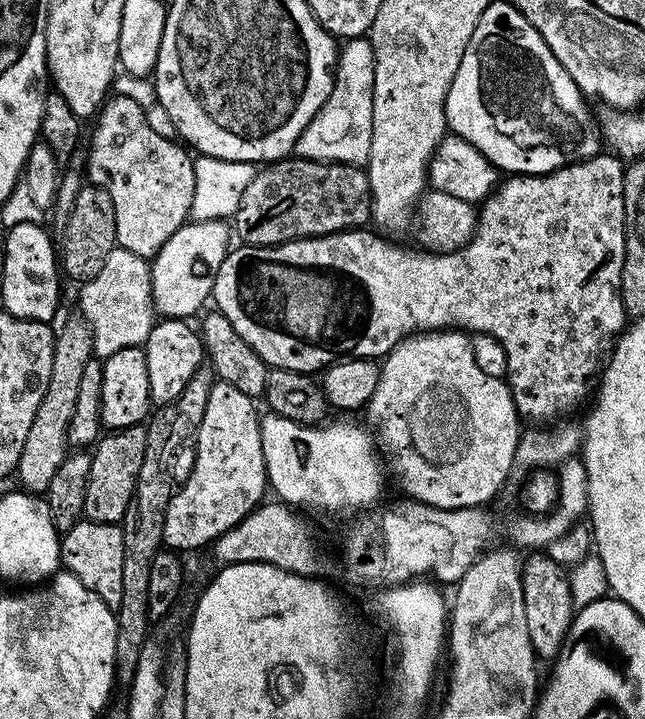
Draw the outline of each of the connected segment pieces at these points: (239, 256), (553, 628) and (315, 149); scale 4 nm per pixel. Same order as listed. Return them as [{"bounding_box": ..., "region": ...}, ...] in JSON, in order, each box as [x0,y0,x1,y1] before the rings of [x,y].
[{"bounding_box":[211,154,626,426],"region":[[[597,154],[591,156],[588,160],[582,160],[578,164],[568,164],[564,168],[555,168],[553,172],[549,172],[547,176],[526,176],[523,174],[512,174],[507,177],[497,187],[496,191],[479,205],[478,215],[476,218],[476,229],[472,237],[462,245],[458,250],[453,252],[434,252],[431,250],[419,250],[420,252],[407,252],[404,248],[399,248],[396,244],[391,244],[388,240],[383,240],[380,236],[375,236],[372,232],[364,232],[368,230],[349,230],[347,232],[335,232],[329,236],[311,236],[305,240],[291,240],[285,244],[274,244],[271,248],[258,248],[255,246],[236,246],[229,251],[224,257],[222,266],[218,266],[218,274],[216,281],[212,287],[211,299],[214,301],[215,311],[218,311],[226,317],[230,322],[230,326],[234,326],[234,330],[238,330],[238,338],[242,338],[242,342],[246,342],[253,350],[254,354],[258,354],[258,358],[265,360],[269,368],[285,368],[286,370],[294,370],[295,372],[303,372],[305,374],[316,374],[328,367],[329,364],[336,363],[337,360],[346,360],[349,358],[383,358],[394,350],[394,346],[398,346],[405,338],[413,334],[421,332],[438,332],[441,330],[463,330],[465,333],[481,332],[482,334],[490,334],[490,338],[498,338],[498,342],[502,342],[502,350],[506,350],[506,377],[508,386],[512,390],[514,398],[514,406],[517,414],[520,415],[521,421],[531,423],[536,426],[544,426],[549,422],[559,421],[567,414],[571,408],[576,408],[584,400],[584,395],[588,392],[588,383],[601,371],[602,361],[611,353],[619,335],[626,327],[626,313],[624,311],[624,303],[620,301],[620,283],[622,282],[622,266],[624,265],[624,251],[626,250],[626,242],[624,241],[624,169],[625,165],[621,163],[615,155]]]},{"bounding_box":[522,550,574,661],"region":[[[536,550],[523,557],[522,602],[526,602],[526,630],[530,636],[532,650],[541,661],[555,661],[568,639],[568,628],[572,625],[574,605],[572,602],[572,582],[569,573],[554,558]]]},{"bounding_box":[294,38,374,165],"region":[[[366,38],[343,41],[336,58],[332,89],[318,114],[302,130],[294,152],[301,160],[327,160],[337,164],[363,165],[372,145],[372,95],[374,50]]]}]

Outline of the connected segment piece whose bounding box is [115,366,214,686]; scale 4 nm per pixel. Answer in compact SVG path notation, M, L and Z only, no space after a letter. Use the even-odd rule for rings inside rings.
M201 366L186 382L186 390L174 402L166 402L159 405L151 413L146 427L146 454L142 458L142 470L138 470L136 479L136 494L133 496L130 506L126 510L123 521L120 524L122 530L122 602L120 607L115 609L116 613L116 675L115 679L124 683L124 686L131 685L134 674L138 670L138 658L140 651L145 644L149 643L148 627L148 607L146 598L150 598L150 565L154 562L154 554L158 554L165 547L164 527L166 526L166 510L174 498L177 490L184 485L190 470L194 466L196 457L196 439L198 430L202 426L202 414L206 414L206 402L210 402L210 389L214 383L214 373L211 367Z

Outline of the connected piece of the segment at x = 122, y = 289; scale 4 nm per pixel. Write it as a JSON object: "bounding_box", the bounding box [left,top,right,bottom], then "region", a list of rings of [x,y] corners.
{"bounding_box":[79,247,154,357],"region":[[[116,247],[106,254],[102,270],[83,281],[80,288],[79,315],[92,331],[92,350],[97,357],[118,354],[118,350],[143,346],[154,323],[152,306],[152,265],[130,250]]]}

